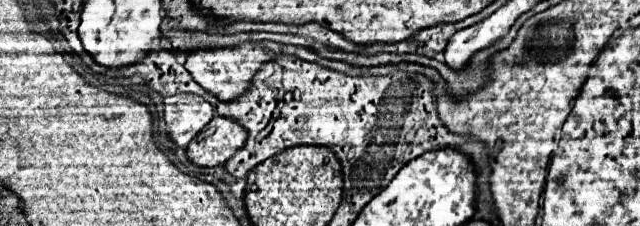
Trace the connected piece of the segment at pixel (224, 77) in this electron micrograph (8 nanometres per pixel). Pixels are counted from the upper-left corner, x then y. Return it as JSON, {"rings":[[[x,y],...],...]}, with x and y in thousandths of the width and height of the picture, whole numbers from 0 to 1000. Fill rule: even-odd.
{"rings":[[[386,190],[367,217],[333,217],[333,226],[302,226],[289,261],[289,305],[302,332],[302,350],[333,412],[342,447],[367,447],[373,438],[392,376],[395,332],[408,305],[408,279],[423,270],[436,235],[458,243],[455,199],[436,199],[436,190]]]}

